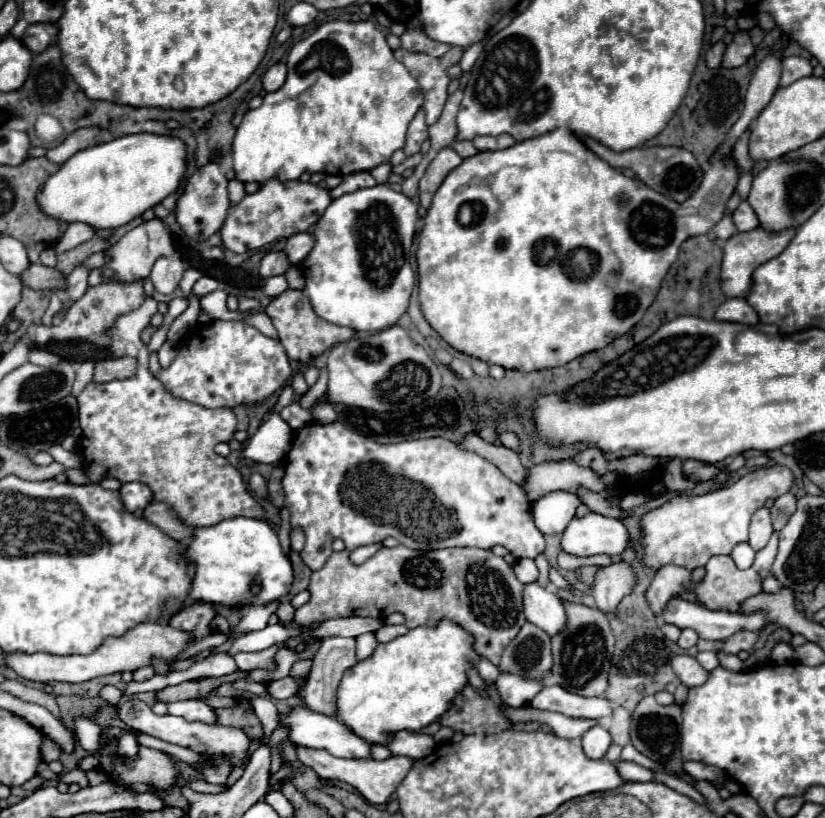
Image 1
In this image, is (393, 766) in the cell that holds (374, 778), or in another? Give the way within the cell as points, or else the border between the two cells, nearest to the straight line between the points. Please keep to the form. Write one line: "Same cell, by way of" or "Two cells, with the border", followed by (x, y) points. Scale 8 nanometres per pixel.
Same cell, by way of (386, 776)

